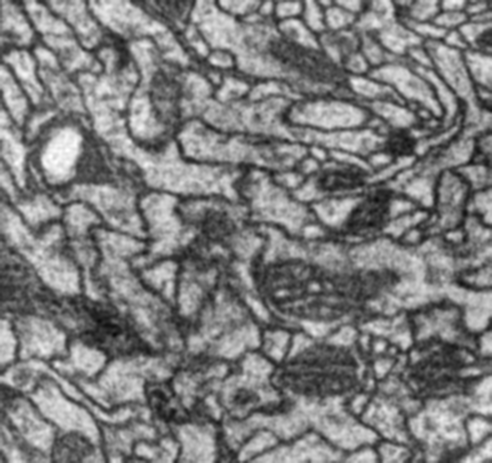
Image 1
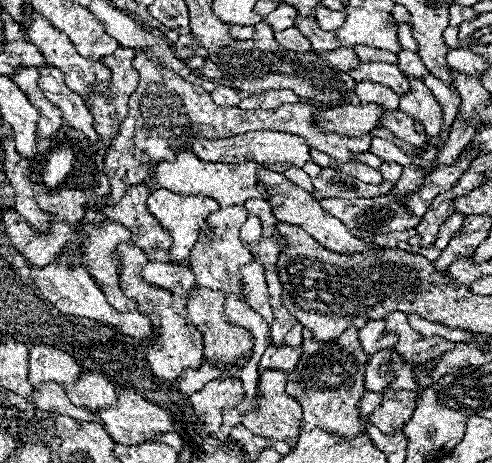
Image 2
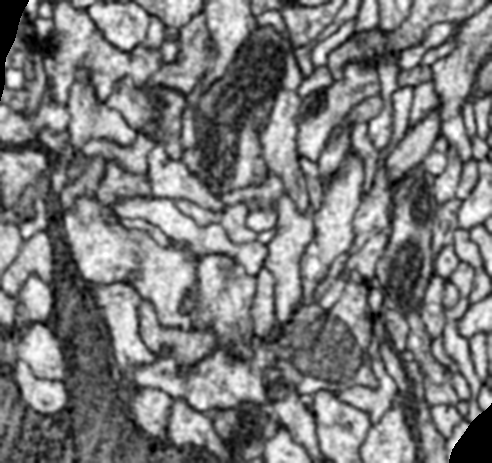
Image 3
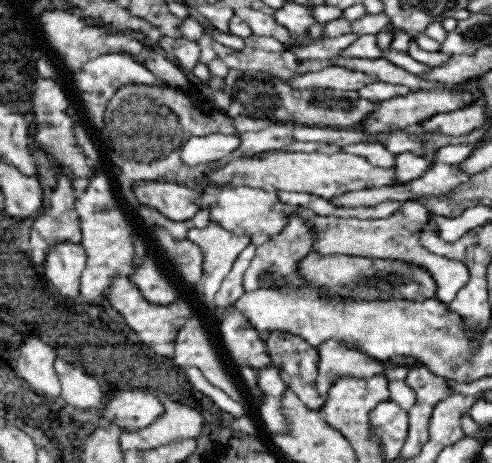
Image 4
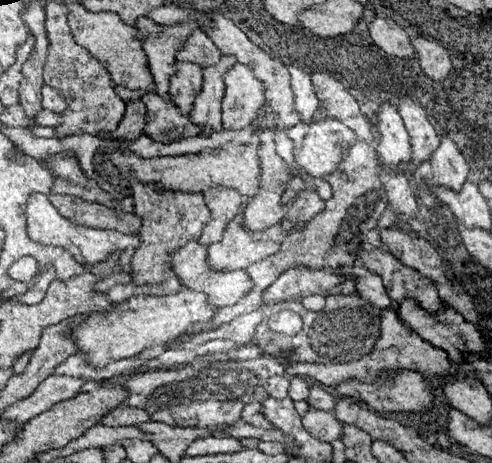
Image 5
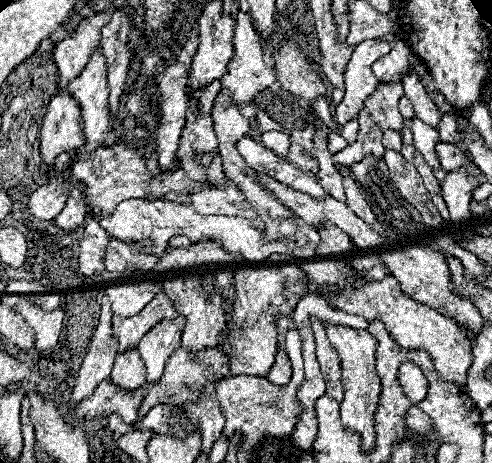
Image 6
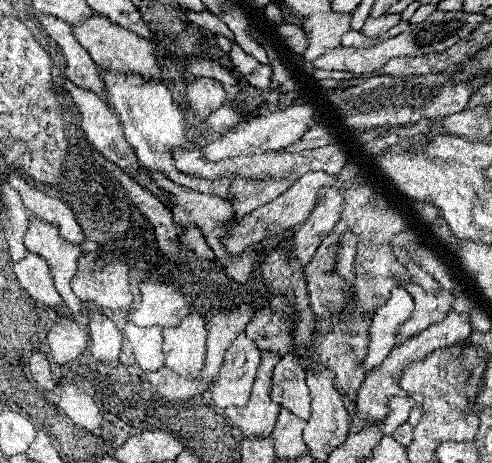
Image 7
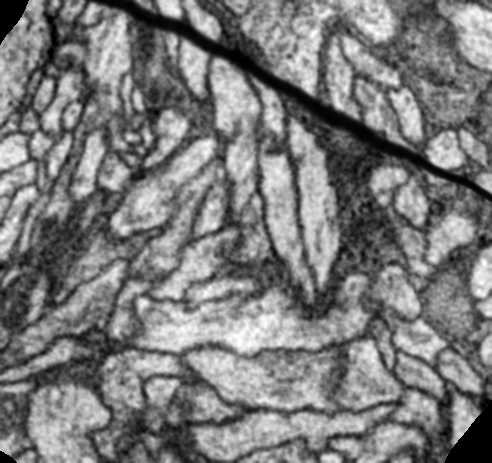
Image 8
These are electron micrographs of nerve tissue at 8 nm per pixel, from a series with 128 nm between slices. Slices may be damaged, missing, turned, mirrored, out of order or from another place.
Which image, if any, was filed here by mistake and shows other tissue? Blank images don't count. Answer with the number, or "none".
none

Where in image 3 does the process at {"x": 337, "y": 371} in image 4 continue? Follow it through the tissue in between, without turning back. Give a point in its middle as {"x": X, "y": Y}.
{"x": 195, "y": 58}

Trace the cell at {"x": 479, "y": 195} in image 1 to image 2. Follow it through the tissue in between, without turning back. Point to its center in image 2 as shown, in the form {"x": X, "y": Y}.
{"x": 474, "y": 233}

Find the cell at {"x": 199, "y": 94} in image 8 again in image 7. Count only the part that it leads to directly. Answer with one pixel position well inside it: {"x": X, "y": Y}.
{"x": 110, "y": 46}

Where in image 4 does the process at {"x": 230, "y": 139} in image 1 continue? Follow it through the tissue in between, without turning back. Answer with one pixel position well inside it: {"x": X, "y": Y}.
{"x": 332, "y": 175}

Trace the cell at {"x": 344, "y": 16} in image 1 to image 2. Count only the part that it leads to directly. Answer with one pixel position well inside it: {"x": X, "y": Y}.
{"x": 329, "y": 21}

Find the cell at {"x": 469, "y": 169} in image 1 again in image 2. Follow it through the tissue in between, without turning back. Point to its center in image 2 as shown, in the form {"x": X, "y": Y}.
{"x": 488, "y": 200}

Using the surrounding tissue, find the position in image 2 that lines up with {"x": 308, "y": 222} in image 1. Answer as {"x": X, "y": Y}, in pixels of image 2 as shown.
{"x": 306, "y": 220}

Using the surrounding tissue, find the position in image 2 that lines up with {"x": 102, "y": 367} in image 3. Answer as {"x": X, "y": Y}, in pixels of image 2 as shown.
{"x": 66, "y": 326}

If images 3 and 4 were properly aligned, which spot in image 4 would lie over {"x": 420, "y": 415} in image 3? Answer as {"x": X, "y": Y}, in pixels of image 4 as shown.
{"x": 111, "y": 11}

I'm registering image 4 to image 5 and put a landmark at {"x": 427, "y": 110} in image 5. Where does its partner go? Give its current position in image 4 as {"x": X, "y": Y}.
{"x": 55, "y": 312}

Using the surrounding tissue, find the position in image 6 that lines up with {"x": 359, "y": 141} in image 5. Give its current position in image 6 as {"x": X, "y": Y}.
{"x": 106, "y": 211}

